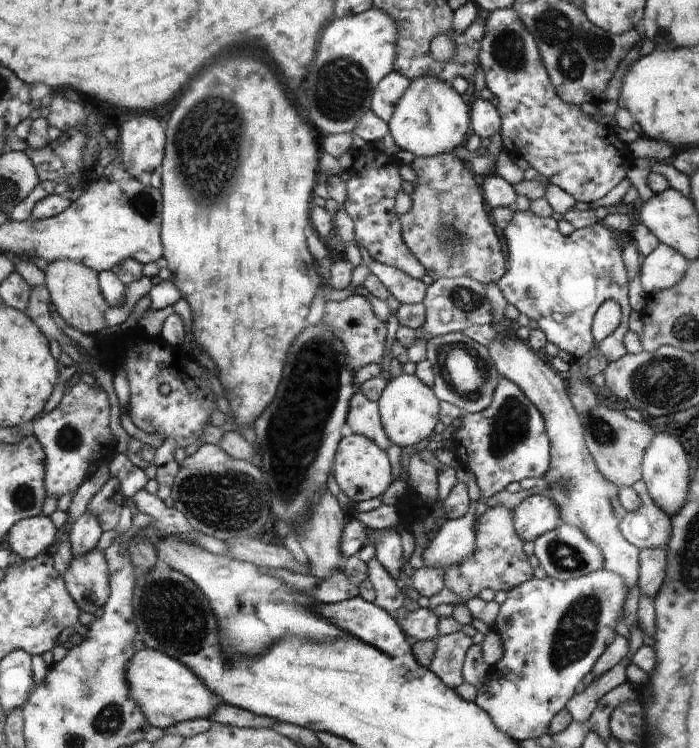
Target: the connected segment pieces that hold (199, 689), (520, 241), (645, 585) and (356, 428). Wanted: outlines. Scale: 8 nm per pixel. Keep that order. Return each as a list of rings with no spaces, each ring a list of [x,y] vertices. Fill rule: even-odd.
[[[150,647],[138,651],[134,660],[130,662],[130,666],[128,666],[128,684],[130,684],[132,698],[140,704],[148,722],[157,732],[164,729],[169,731],[178,726],[180,722],[198,718],[206,718],[214,720],[218,724],[238,728],[272,729],[272,726],[274,726],[275,720],[273,718],[222,703],[214,692],[208,690],[207,685],[194,674],[193,670],[184,666],[184,664],[180,664],[180,660]]]
[[[517,209],[512,214],[512,222],[502,230],[505,244],[508,246],[508,272],[496,281],[502,296],[508,303],[516,306],[518,312],[526,314],[530,320],[538,322],[539,329],[544,332],[548,341],[556,344],[559,350],[566,350],[575,360],[592,358],[592,354],[604,354],[608,362],[614,362],[627,353],[624,338],[627,337],[626,322],[630,314],[628,306],[628,278],[626,278],[625,264],[620,258],[620,240],[606,230],[600,220],[582,229],[576,229],[568,236],[562,236],[556,228],[552,217],[540,218],[531,209],[520,212]],[[606,300],[614,300],[621,308],[622,320],[618,328],[609,334],[602,342],[596,342],[592,336],[594,315],[600,305]]]
[[[662,548],[640,549],[638,582],[640,594],[656,598],[666,578],[666,560],[667,550],[662,550]]]
[[[356,390],[351,398],[348,426],[352,432],[366,436],[376,443],[376,446],[388,450],[391,440],[383,427],[382,415],[379,413],[379,403],[372,402],[367,395]]]

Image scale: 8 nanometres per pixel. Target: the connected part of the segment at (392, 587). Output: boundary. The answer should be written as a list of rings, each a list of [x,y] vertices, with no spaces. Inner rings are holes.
[[[375,557],[370,558],[366,562],[368,569],[368,579],[372,582],[372,586],[376,592],[376,606],[390,614],[394,614],[400,607],[404,607],[404,589],[392,580],[388,571],[376,560]]]

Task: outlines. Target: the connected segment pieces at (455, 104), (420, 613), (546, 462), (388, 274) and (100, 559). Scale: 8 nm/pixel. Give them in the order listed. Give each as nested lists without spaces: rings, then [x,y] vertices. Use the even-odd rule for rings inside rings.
[[[422,76],[418,80],[411,80],[411,85],[408,90],[404,90],[404,96],[400,98],[395,113],[387,124],[394,142],[401,150],[428,158],[453,153],[456,146],[464,140],[470,120],[466,102],[446,82],[436,76]]]
[[[418,608],[404,616],[406,620],[397,622],[405,635],[411,640],[435,640],[438,635],[440,618],[429,608]]]
[[[499,376],[492,404],[482,412],[462,414],[454,434],[452,450],[456,457],[456,467],[463,475],[472,470],[480,488],[480,499],[488,499],[496,492],[504,490],[510,482],[520,482],[524,478],[543,478],[551,466],[551,441],[547,437],[546,420],[538,407],[524,394],[512,380]]]
[[[374,260],[364,263],[364,266],[386,286],[389,294],[392,294],[400,303],[420,304],[423,302],[427,289],[424,282],[404,274],[402,270],[393,266],[380,264]]]
[[[100,548],[74,559],[64,578],[82,612],[95,614],[105,608],[112,594],[111,573],[110,562]]]

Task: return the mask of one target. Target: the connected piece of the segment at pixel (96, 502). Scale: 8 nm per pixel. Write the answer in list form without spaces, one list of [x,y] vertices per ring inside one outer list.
[[[112,476],[103,489],[89,502],[88,510],[100,520],[106,533],[115,532],[120,526],[126,503],[122,480]]]

